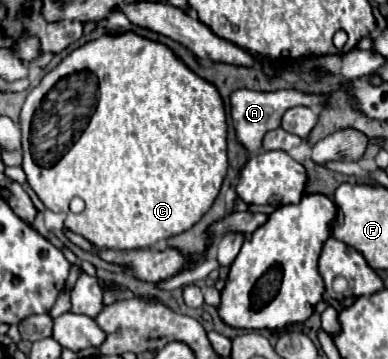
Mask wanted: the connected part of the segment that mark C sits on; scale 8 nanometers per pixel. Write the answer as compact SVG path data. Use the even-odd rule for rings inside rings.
M126 31L120 35L102 35L94 41L84 43L82 47L74 49L72 53L68 53L52 71L46 73L46 77L40 81L40 85L36 89L32 89L30 95L26 97L26 103L20 113L20 123L26 123L26 121L30 121L30 131L28 131L28 135L24 135L24 143L22 143L22 147L24 147L22 167L26 171L30 187L36 191L36 195L42 199L42 203L50 211L66 215L64 225L70 231L86 237L96 247L104 247L104 249L152 247L172 235L178 235L178 233L190 229L212 207L228 169L228 129L224 103L222 103L218 89L210 81L198 77L170 47L166 47L160 41L146 39L144 35L138 35L134 31ZM72 197L82 197L86 201L86 209L80 215L72 213L68 207Z

